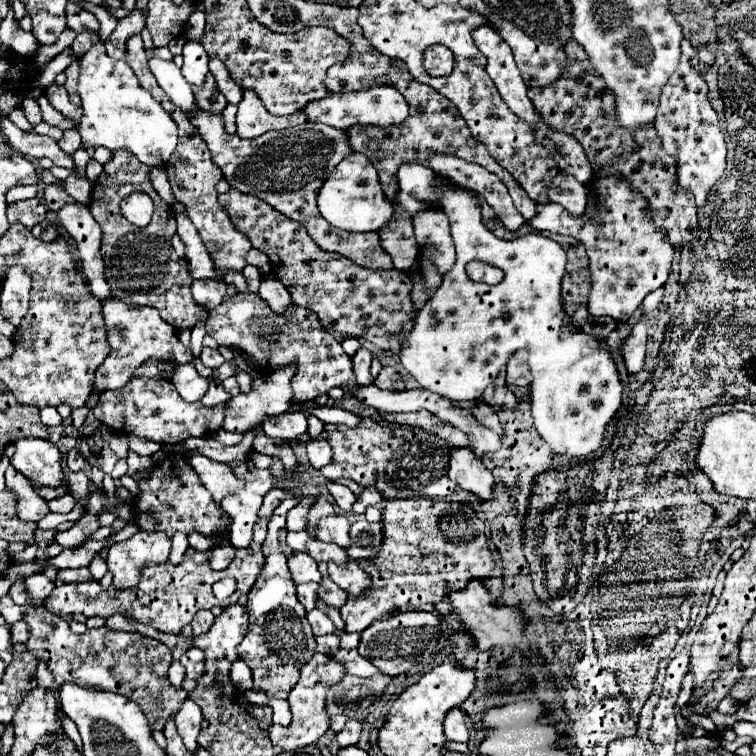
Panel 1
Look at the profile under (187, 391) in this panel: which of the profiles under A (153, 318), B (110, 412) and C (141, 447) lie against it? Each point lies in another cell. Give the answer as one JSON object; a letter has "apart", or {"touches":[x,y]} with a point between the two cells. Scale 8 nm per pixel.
{"A":{"touches":[183,363]},"B":{"touches":[180,394]},"C":"apart"}

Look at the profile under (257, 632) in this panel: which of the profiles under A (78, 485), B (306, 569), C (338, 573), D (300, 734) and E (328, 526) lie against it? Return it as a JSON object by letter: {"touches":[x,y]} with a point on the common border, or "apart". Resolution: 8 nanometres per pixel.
{"A":"apart","B":{"touches":[290,572]},"C":"apart","D":{"touches":[299,675]},"E":"apart"}

